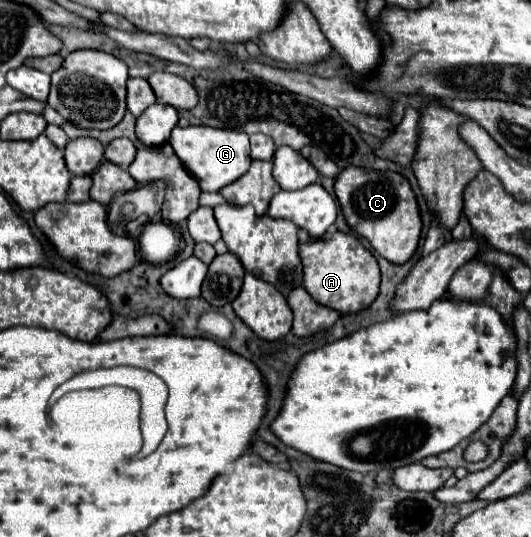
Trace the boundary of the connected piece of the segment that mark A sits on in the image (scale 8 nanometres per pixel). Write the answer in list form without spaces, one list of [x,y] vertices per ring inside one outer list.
[[[333,230],[323,238],[303,242],[299,256],[303,262],[303,286],[319,304],[335,308],[341,314],[351,314],[369,308],[377,298],[381,282],[379,264],[355,236]]]

